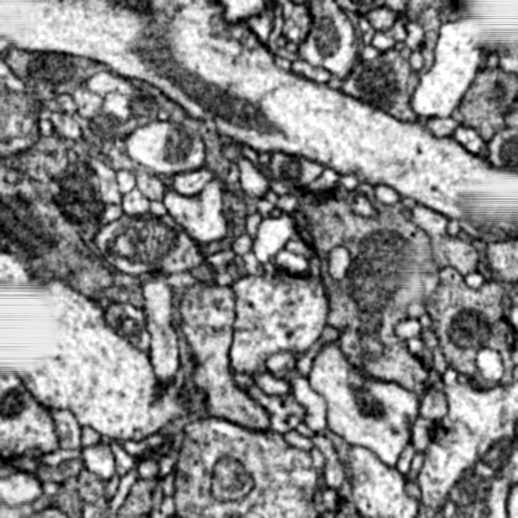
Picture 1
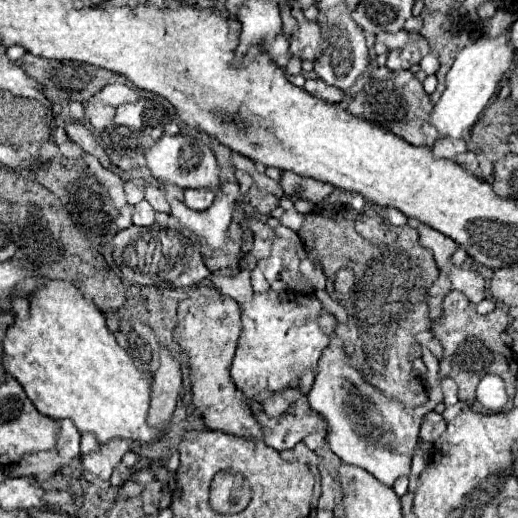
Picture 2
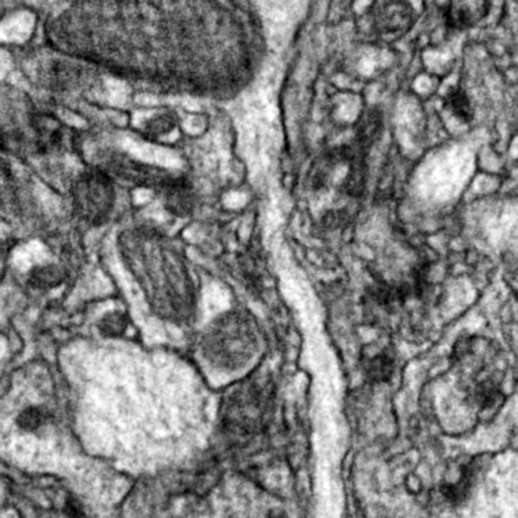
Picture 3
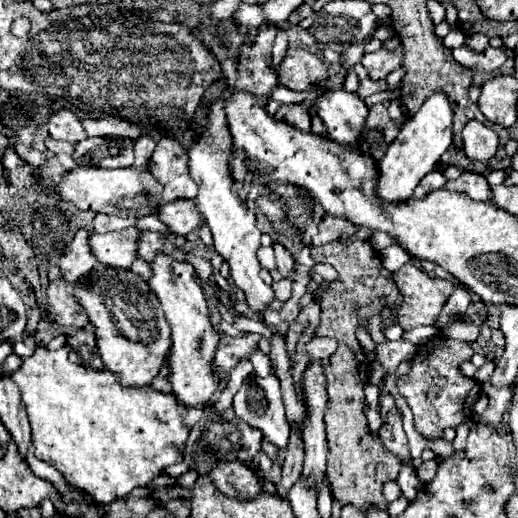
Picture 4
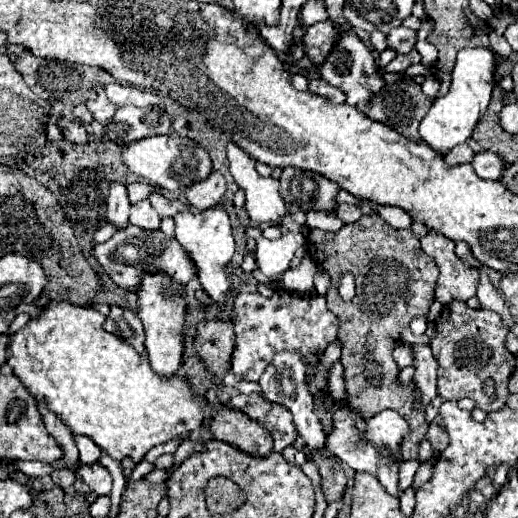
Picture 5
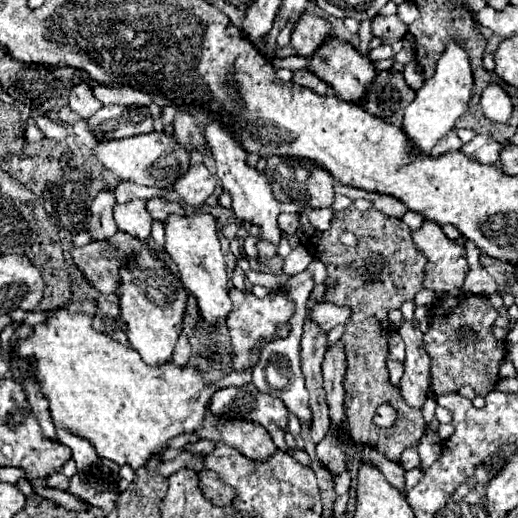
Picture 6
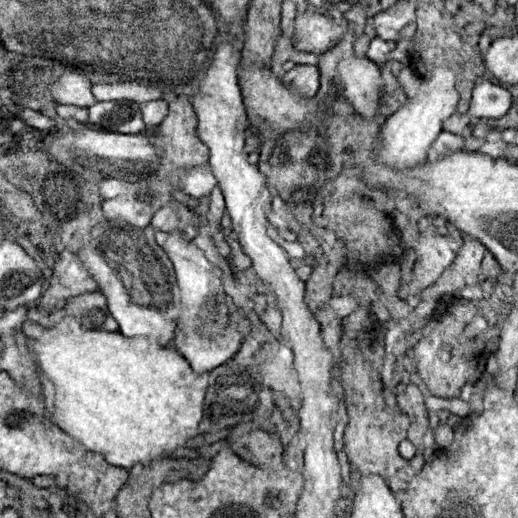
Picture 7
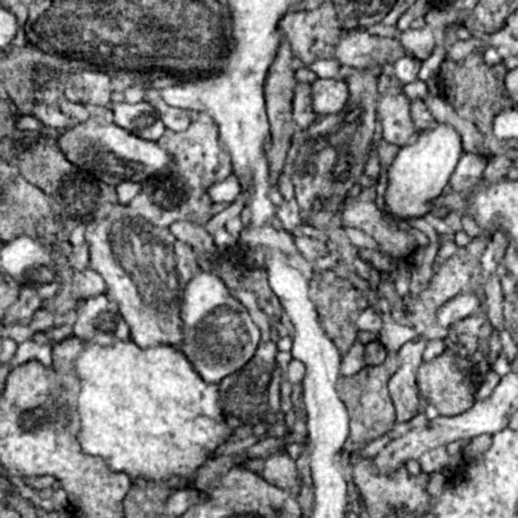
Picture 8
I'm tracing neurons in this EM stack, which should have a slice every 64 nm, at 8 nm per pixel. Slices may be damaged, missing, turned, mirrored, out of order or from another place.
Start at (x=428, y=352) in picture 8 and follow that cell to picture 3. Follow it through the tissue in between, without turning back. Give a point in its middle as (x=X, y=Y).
(x=443, y=366)

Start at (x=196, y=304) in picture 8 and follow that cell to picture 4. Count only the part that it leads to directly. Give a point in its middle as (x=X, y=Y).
(x=174, y=282)

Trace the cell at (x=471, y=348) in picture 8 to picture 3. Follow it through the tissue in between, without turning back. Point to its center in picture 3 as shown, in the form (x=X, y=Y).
(x=479, y=346)

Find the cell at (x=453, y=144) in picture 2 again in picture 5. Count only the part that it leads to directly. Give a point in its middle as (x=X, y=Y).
(x=462, y=155)

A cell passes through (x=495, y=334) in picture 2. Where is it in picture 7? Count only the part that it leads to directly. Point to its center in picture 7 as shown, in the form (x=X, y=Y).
(x=446, y=357)

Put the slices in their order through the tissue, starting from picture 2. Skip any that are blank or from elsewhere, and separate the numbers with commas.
2, 1, 5, 6, 4, 7, 3, 8

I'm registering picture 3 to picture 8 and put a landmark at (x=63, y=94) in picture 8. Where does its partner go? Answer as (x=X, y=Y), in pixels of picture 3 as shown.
(x=81, y=95)

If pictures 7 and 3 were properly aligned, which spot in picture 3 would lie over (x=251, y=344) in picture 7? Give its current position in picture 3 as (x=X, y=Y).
(x=269, y=364)

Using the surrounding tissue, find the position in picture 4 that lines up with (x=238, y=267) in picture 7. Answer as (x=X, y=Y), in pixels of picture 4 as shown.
(x=225, y=304)

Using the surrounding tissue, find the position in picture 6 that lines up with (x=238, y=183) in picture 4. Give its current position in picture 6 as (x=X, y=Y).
(x=255, y=150)

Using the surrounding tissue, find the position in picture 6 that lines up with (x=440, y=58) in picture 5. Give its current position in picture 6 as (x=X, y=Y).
(x=421, y=44)

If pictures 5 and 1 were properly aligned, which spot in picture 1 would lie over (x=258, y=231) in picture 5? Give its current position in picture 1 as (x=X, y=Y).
(x=250, y=215)

